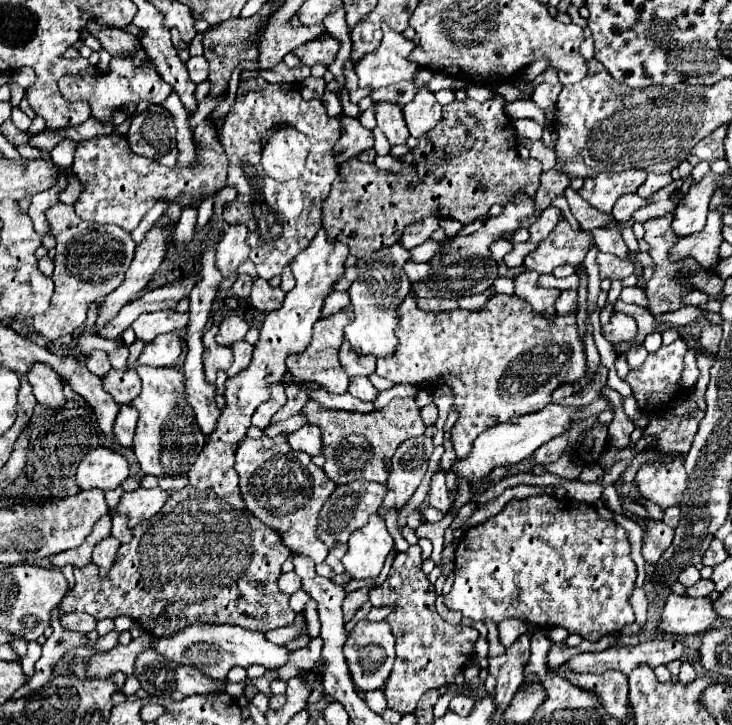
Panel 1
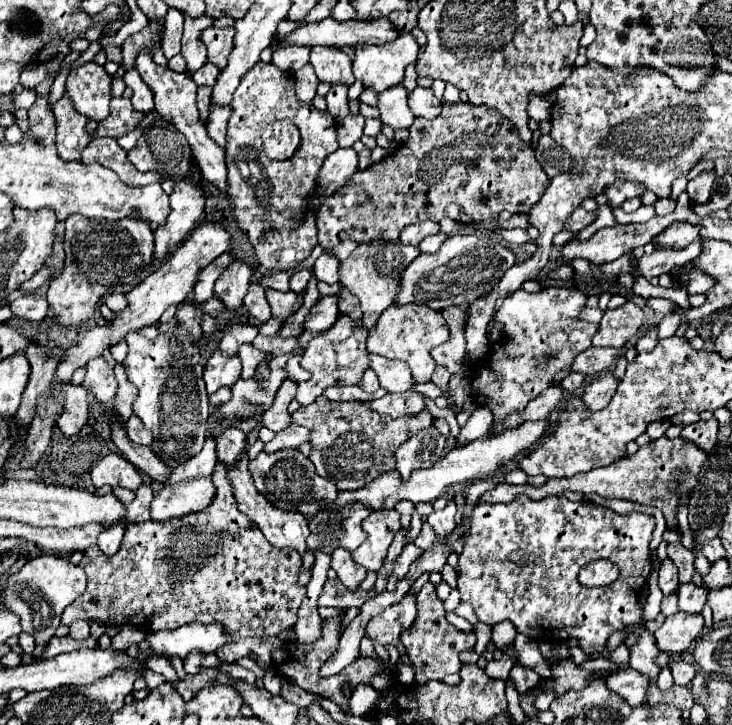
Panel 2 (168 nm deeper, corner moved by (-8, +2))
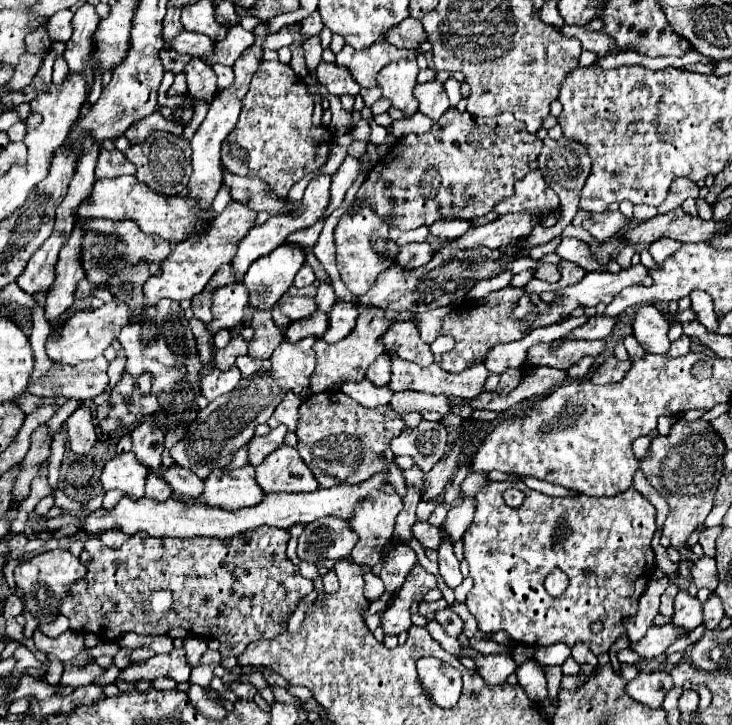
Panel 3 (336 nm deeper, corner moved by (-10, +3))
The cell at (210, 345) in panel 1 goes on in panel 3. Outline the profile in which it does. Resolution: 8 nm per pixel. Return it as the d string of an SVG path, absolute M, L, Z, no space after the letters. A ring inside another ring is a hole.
M236 366L230 368L230 370L226 370L226 372L218 372L216 368L212 368L208 372L208 376L204 376L202 382L200 382L202 396L206 400L214 400L214 398L218 398L222 394L228 394L228 392L232 392L236 388L236 384L240 382L240 378L242 376L240 376L240 372L238 372Z

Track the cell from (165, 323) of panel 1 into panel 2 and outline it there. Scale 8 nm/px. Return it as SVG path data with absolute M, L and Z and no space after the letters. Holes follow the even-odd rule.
M112 293L112 295L108 295L104 303L106 303L112 311L124 311L124 305L128 305L128 303L126 303L126 297L120 295L120 293Z

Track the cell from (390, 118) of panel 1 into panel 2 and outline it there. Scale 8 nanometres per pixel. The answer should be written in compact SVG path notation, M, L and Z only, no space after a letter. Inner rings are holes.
M402 83L378 93L378 109L382 123L390 125L394 131L410 129L414 121L414 113L408 109L408 91Z

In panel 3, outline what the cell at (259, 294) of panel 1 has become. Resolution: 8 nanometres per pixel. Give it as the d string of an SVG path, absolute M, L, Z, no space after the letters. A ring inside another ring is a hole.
M284 296L280 300L280 310L282 314L286 314L290 320L304 320L308 316L314 314L316 310L316 300L308 298L308 296Z

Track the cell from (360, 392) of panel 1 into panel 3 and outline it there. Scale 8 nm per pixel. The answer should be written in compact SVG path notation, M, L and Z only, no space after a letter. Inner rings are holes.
M382 354L374 360L374 364L370 364L370 368L366 370L366 378L372 380L376 386L384 386L390 382L390 354Z

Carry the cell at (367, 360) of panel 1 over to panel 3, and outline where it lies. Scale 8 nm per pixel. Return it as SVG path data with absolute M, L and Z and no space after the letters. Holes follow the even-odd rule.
M392 358L392 380L390 380L390 388L394 392L398 390L414 390L414 392L426 392L426 394L444 394L444 396L456 396L456 398L464 398L464 400L472 400L478 394L482 394L486 388L486 378L488 378L488 370L484 364L476 364L474 368L466 368L466 372L460 374L450 374L444 372L440 368L440 364L430 364L426 368L418 366L418 364L410 364L406 360L400 358Z

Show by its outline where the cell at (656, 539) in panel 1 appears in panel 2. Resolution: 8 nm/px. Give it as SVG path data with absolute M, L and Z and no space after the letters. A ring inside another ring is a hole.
M666 557L662 563L660 563L660 589L662 589L662 593L664 595L668 595L668 593L674 593L676 589L678 589L678 585L680 585L680 581L678 581L678 573L676 573L676 565L672 563L672 559L670 557Z

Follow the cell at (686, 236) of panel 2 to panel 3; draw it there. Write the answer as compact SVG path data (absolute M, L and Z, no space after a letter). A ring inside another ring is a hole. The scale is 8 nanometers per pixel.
M660 238L660 240L656 240L656 242L652 242L650 246L648 246L648 252L652 254L652 258L660 264L662 260L666 260L668 256L672 256L674 252L678 252L678 248L680 248L682 244L678 244L676 240L670 240L670 238Z

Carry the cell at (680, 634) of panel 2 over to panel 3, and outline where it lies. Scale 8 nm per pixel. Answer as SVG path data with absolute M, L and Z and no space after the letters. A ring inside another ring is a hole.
M674 624L652 626L652 628L648 628L646 636L632 646L632 650L634 650L642 660L652 660L652 658L664 654L664 650L666 650L678 636L682 636L682 630L680 630L680 628L674 628Z

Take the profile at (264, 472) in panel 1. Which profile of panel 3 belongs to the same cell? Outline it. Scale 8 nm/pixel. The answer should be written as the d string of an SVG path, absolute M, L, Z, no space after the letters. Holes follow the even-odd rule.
M282 444L256 468L256 480L264 492L314 492L318 482L298 456L298 450Z

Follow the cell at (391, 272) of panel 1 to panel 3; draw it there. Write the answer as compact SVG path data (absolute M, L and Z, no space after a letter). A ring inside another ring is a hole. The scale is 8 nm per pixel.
M368 204L362 206L348 206L348 210L340 216L336 230L334 230L334 244L336 244L336 262L342 282L354 296L362 296L370 290L376 276L386 270L398 252L398 244L390 240L386 224L382 218L370 208Z

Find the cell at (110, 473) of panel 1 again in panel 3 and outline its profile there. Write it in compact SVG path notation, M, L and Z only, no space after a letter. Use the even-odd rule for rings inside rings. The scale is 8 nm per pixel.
M128 452L106 462L100 480L102 480L104 490L118 488L126 496L138 500L144 496L146 476L148 476L148 470L142 468L138 460L134 460L134 452Z

